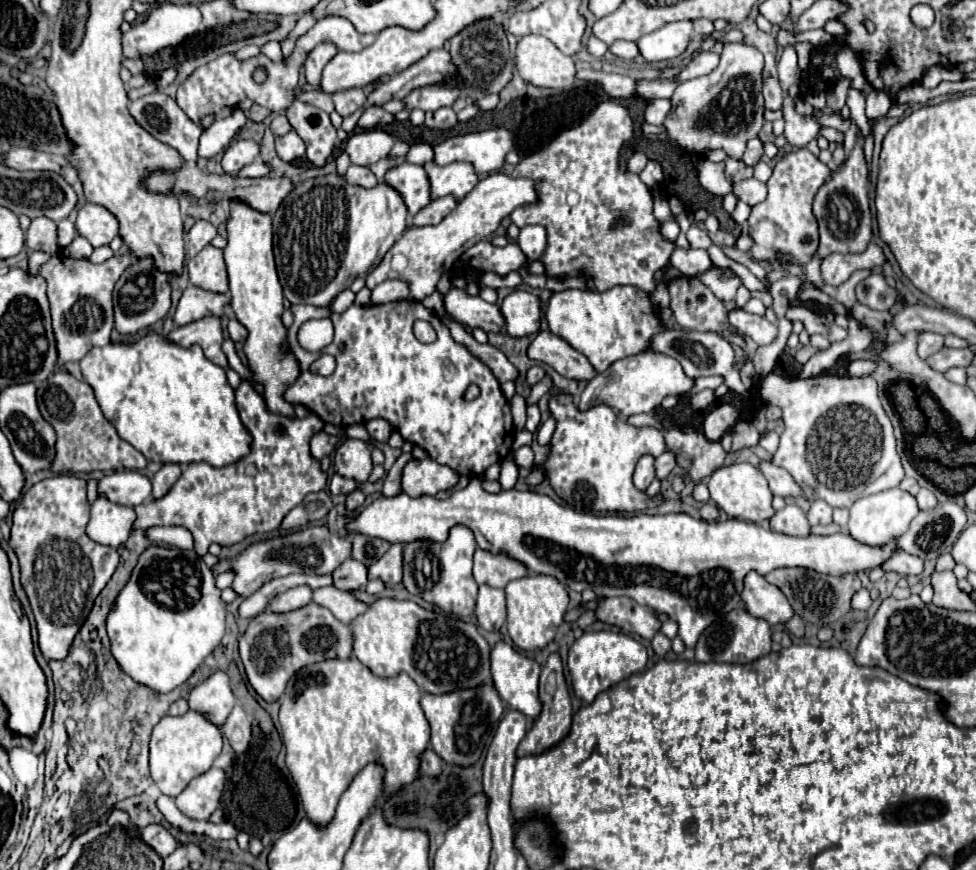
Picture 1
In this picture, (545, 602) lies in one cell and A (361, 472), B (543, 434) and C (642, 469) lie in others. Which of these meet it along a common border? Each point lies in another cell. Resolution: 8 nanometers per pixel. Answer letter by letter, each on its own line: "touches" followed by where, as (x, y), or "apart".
A: apart
B: apart
C: apart

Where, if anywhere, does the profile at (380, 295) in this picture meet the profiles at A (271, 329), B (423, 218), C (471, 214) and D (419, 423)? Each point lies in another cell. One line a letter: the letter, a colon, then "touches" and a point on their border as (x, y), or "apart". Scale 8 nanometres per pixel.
A: apart
B: apart
C: touches (396, 279)
D: touches (390, 301)

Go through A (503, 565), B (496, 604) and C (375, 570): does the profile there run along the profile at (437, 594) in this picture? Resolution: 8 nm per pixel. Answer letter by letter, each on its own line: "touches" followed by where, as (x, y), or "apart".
A: touches (472, 568)
B: touches (476, 601)
C: touches (403, 564)

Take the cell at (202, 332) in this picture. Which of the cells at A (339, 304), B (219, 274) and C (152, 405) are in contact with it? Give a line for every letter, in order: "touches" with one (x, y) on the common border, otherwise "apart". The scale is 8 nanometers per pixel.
A: apart
B: apart
C: touches (201, 349)

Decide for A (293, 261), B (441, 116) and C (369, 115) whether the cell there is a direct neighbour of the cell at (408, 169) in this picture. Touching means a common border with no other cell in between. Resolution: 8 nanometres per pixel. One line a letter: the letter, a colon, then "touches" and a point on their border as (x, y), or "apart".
A: touches (400, 194)
B: apart
C: apart

